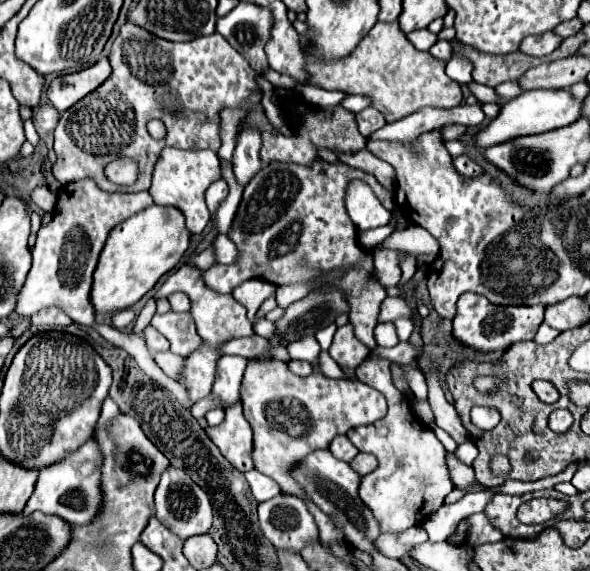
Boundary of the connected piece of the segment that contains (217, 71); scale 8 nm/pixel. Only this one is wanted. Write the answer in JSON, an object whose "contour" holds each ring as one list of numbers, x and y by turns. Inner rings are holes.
{"contour":[[126,22,118,34,118,38,112,44,110,52,112,62,112,78,104,82,104,86,96,88,88,98,82,98,76,102,76,106,68,108,64,116,60,118,56,132,54,132,54,150,58,150,58,160,52,168,54,178,62,186,70,182,78,182,84,178,92,178,102,190,108,192,140,192,150,188,152,180,152,166,156,166,160,152,164,146,174,146,182,150,212,150,218,152,222,140,220,140,220,108,238,108,246,104,246,100,260,92,260,86,256,82,258,72,250,66,250,62,238,54,220,34,200,36,190,42,168,42,160,40,154,34,148,34,146,30,140,30,140,26,132,26],[150,120,162,120,166,126,164,140,156,140,150,136,146,124],[116,158,132,158,138,162,138,180,130,186,118,186,112,184,104,168]]}

